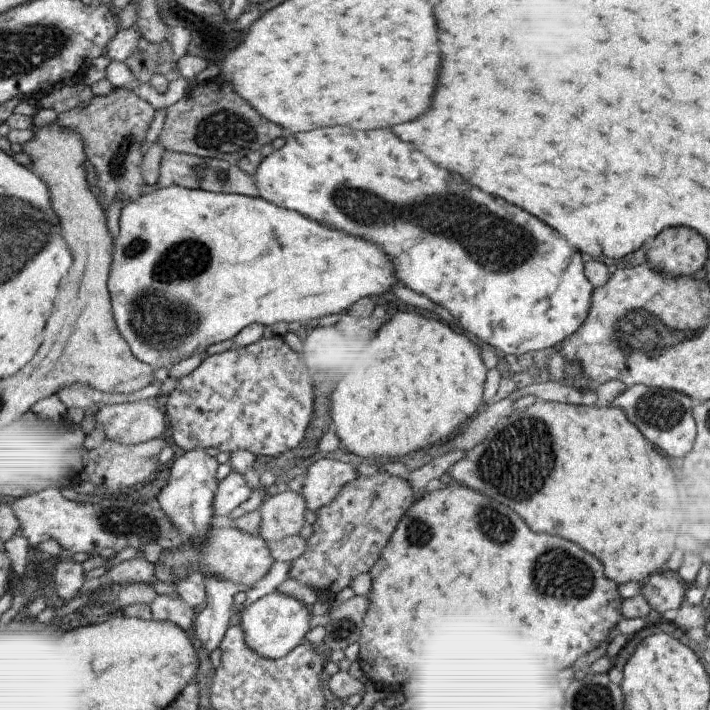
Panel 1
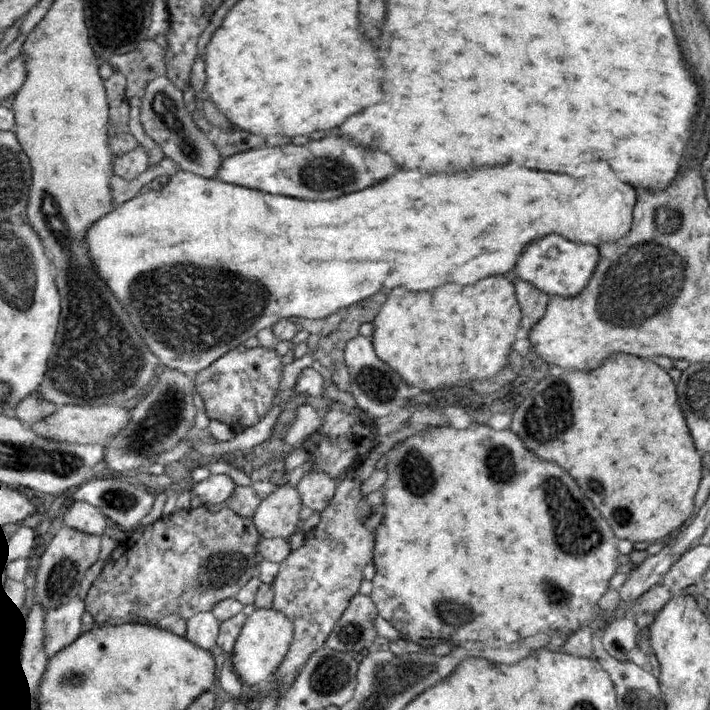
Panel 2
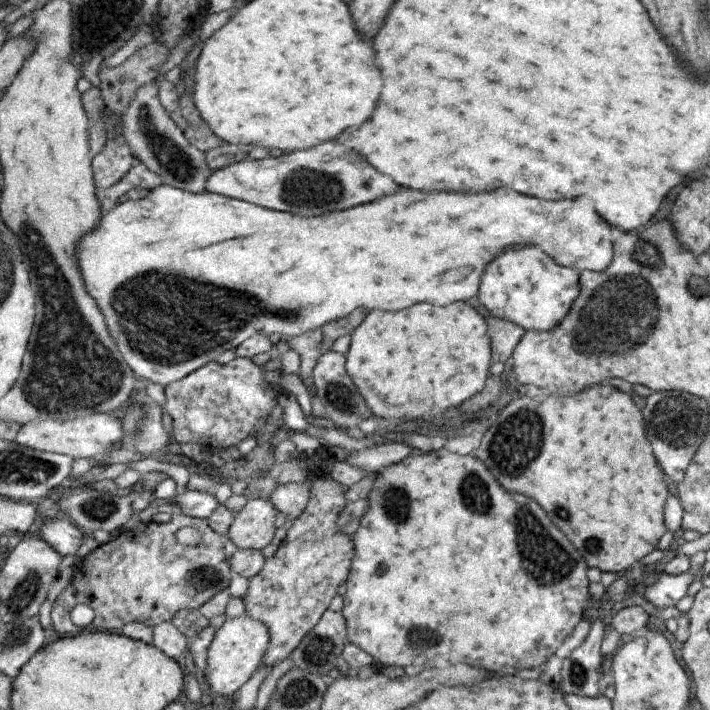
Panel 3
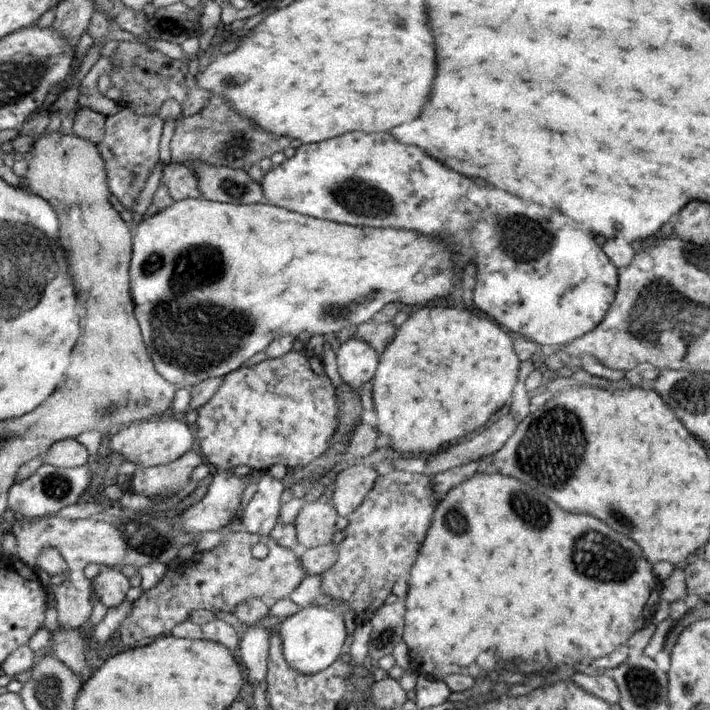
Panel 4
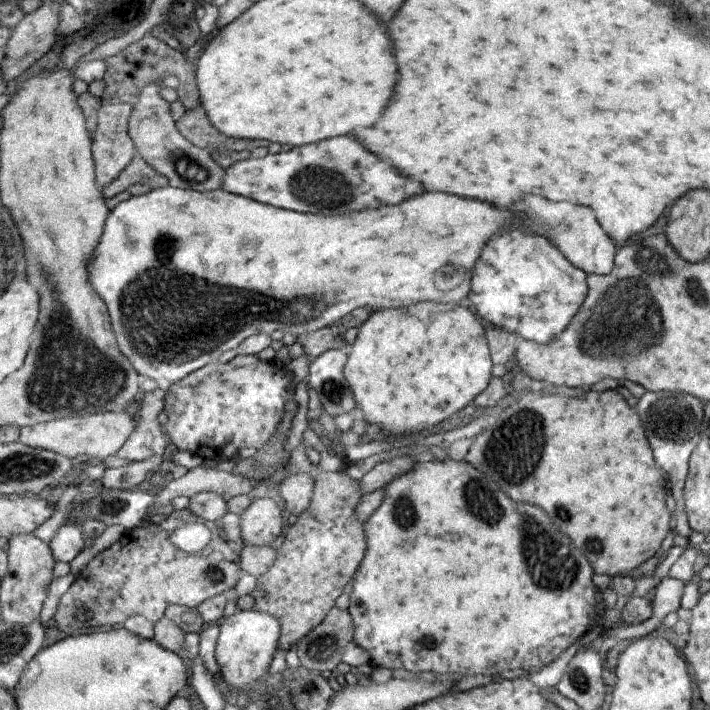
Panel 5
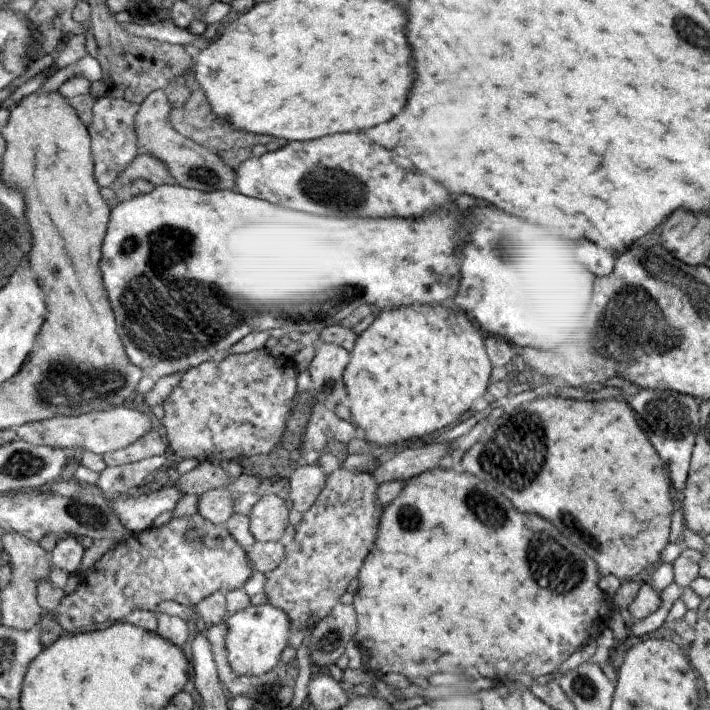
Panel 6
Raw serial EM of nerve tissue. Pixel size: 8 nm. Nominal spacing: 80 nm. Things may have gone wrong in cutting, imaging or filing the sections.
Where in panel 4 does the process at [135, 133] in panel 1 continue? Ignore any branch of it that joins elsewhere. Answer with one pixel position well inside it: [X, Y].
[129, 148]

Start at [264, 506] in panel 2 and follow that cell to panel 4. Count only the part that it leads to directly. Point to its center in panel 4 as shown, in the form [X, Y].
[315, 522]

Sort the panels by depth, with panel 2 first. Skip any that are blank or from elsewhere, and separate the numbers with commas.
2, 3, 5, 6, 4, 1

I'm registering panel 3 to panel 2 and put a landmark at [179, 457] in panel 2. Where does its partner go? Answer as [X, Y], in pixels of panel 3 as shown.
[148, 470]

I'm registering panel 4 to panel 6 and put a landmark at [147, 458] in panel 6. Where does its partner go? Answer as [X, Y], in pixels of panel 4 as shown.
[183, 474]

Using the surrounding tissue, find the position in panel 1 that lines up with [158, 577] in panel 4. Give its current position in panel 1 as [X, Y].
[115, 560]

